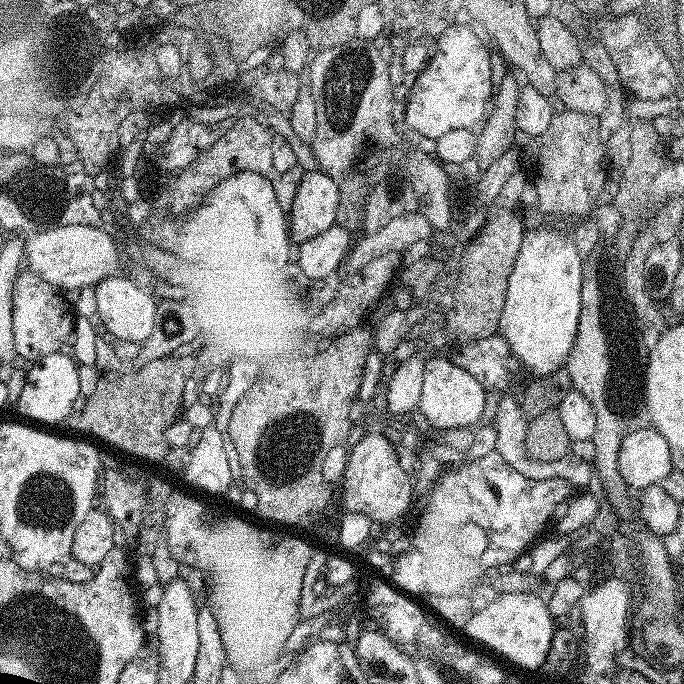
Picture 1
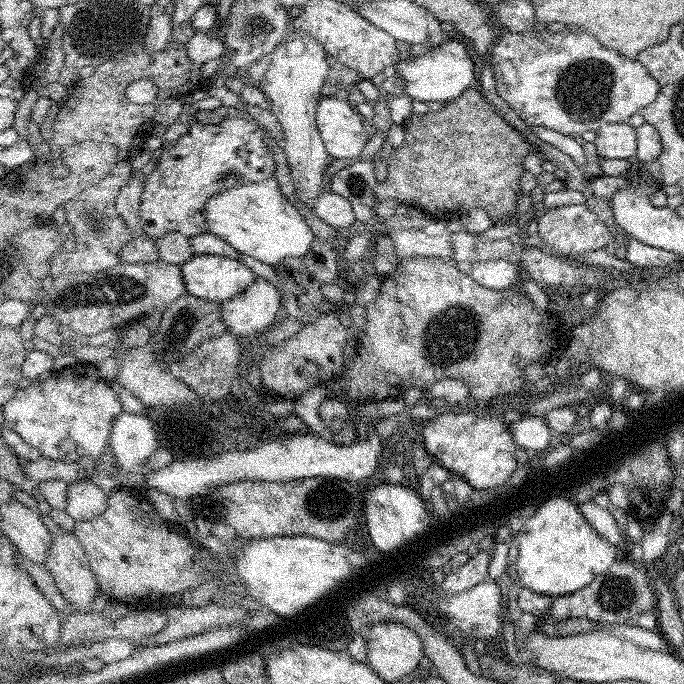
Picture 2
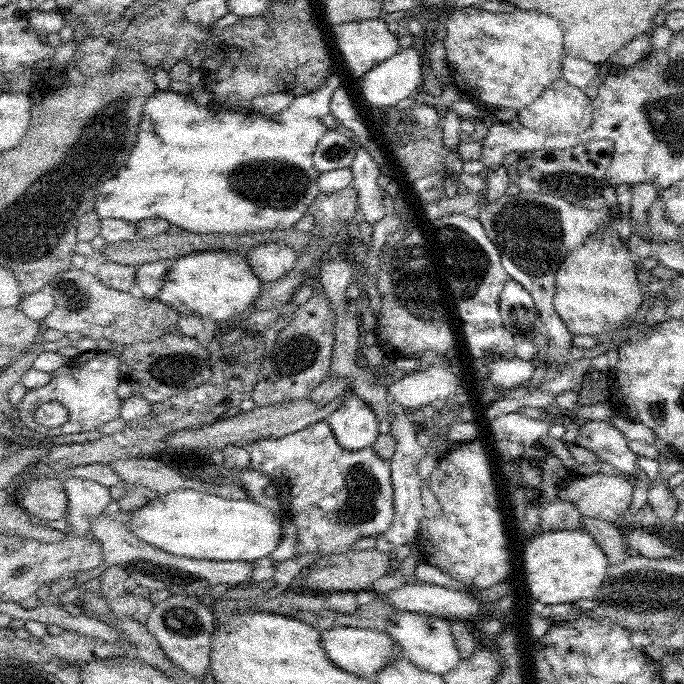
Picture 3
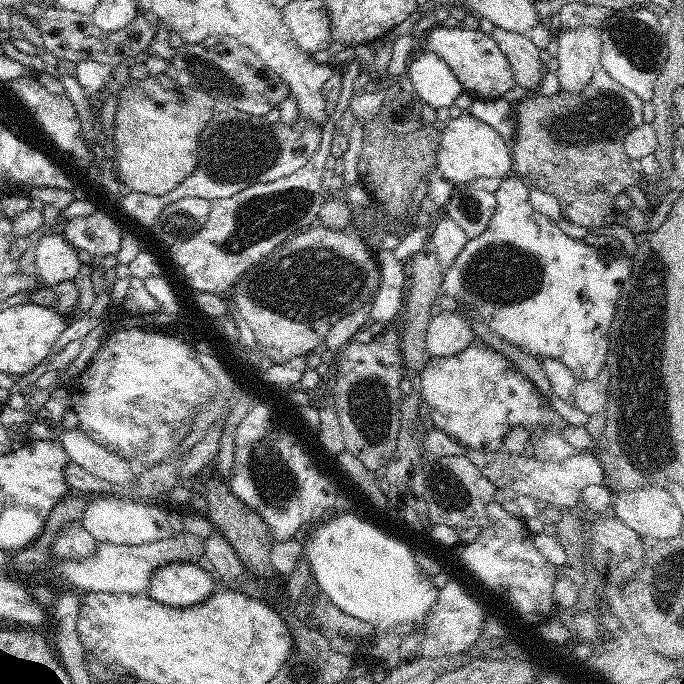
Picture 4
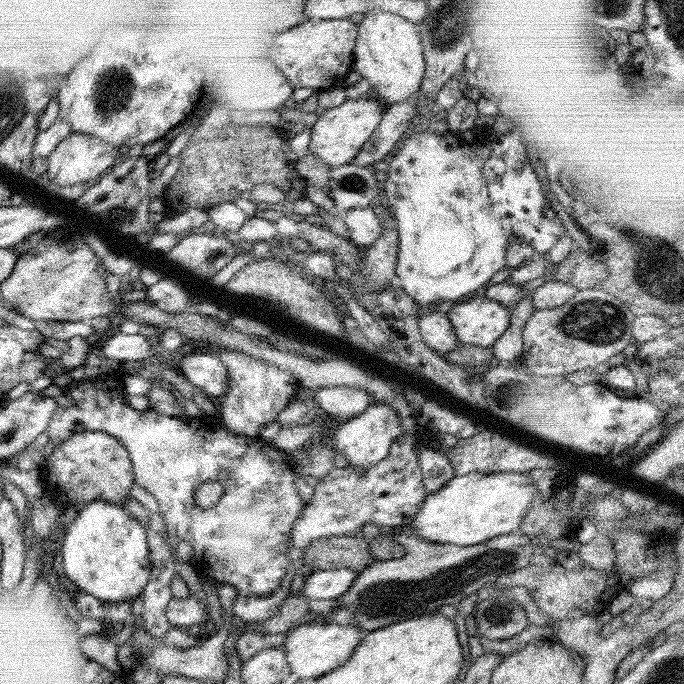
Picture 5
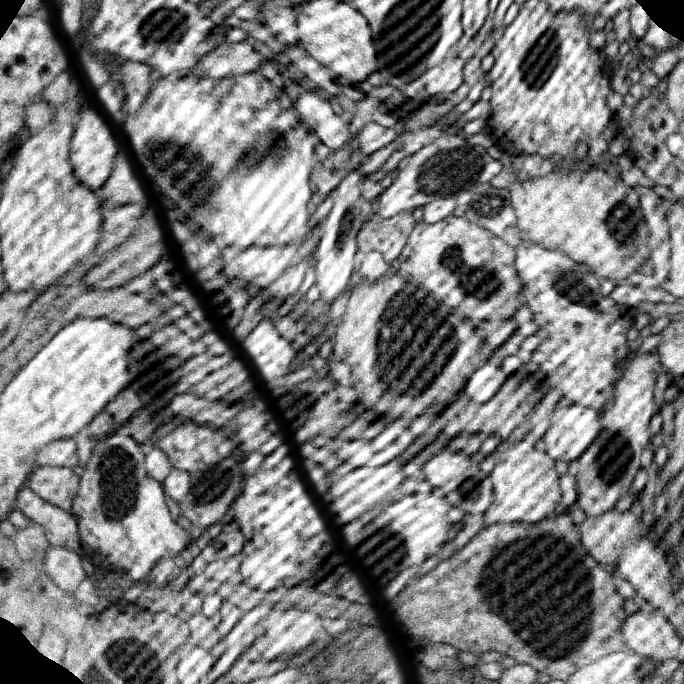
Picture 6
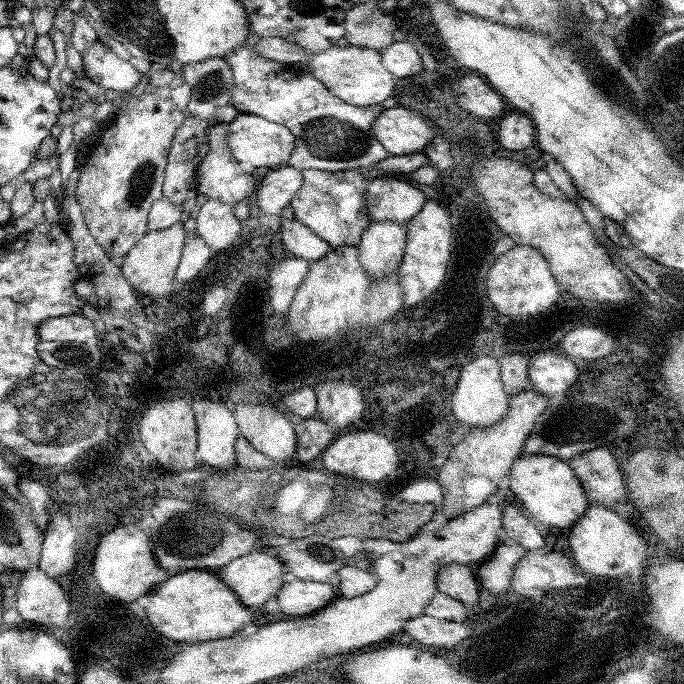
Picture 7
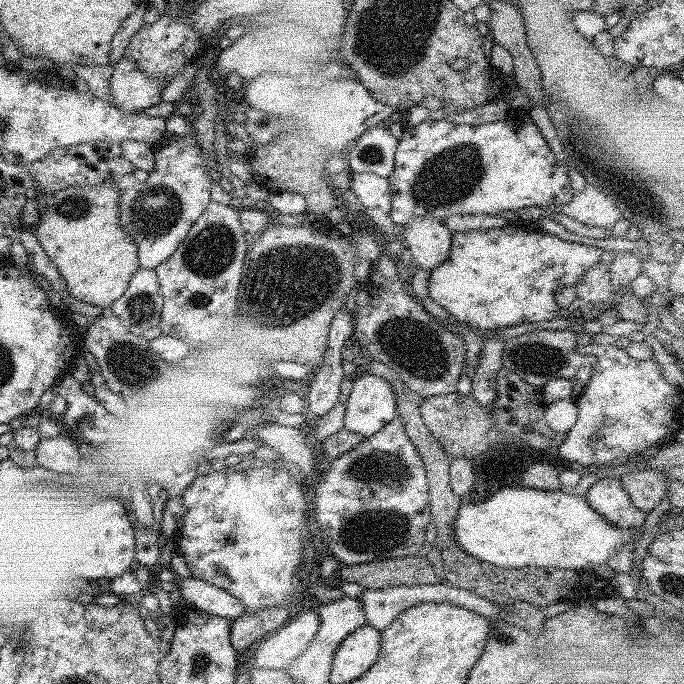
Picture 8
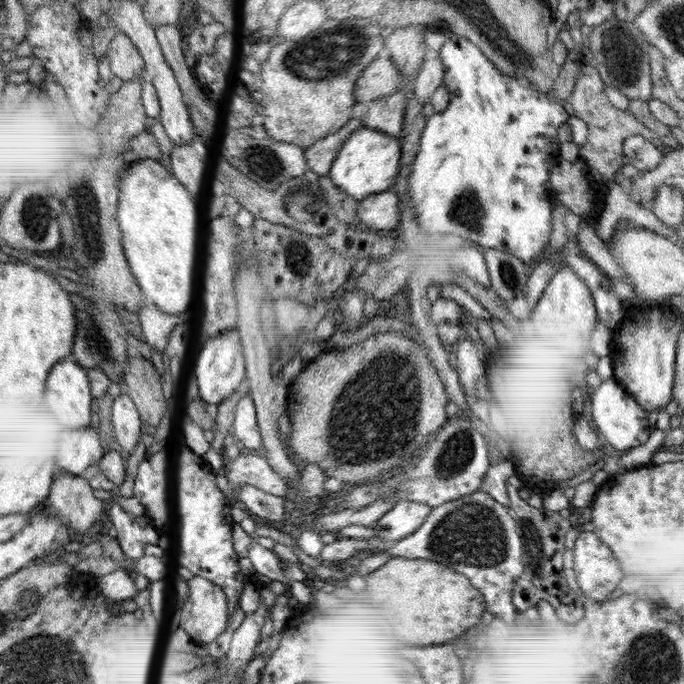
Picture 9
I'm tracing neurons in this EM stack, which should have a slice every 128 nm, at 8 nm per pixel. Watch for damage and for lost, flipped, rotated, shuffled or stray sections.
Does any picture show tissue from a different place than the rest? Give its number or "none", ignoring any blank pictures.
7

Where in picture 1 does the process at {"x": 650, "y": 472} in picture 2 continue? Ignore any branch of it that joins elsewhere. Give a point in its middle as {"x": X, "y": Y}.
{"x": 516, "y": 513}

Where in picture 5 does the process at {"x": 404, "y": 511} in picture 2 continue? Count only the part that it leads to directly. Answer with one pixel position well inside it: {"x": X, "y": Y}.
{"x": 366, "y": 440}

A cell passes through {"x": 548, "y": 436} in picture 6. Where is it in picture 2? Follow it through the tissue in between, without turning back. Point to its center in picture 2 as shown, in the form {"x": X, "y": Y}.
{"x": 443, "y": 74}

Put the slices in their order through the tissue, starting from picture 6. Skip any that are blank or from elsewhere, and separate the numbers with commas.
6, 8, 4, 3, 9, 5, 1, 2

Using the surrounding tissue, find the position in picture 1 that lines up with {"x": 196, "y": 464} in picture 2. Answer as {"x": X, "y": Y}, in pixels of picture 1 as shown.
{"x": 473, "y": 208}

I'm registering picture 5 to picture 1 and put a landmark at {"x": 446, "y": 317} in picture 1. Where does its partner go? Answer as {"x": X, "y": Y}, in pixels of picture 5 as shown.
{"x": 426, "y": 429}

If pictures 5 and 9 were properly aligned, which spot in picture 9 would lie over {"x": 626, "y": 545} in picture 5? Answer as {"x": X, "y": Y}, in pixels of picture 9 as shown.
{"x": 76, "y": 71}

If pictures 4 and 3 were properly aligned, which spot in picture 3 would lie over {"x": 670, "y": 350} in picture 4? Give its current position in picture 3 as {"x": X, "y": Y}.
{"x": 57, "y": 143}

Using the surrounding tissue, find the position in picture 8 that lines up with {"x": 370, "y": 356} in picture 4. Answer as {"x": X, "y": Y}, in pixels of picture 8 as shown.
{"x": 383, "y": 313}

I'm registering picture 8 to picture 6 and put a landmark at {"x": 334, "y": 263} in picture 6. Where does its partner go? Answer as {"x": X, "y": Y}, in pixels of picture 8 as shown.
{"x": 274, "y": 399}

